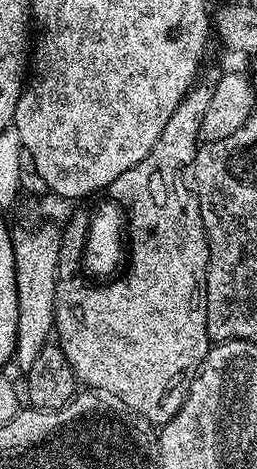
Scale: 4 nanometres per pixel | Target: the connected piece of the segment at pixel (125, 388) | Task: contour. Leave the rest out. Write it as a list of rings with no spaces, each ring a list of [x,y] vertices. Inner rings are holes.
[[[195,82],[190,92],[182,98],[180,105],[176,107],[176,113],[172,113],[172,117],[168,117],[168,125],[164,125],[164,133],[160,133],[160,141],[156,141],[156,145],[152,145],[152,153],[148,153],[148,157],[144,157],[144,161],[140,161],[140,165],[128,169],[128,173],[120,173],[120,177],[116,177],[116,181],[109,183],[97,197],[91,198],[89,202],[82,205],[87,205],[87,207],[80,208],[71,217],[70,224],[62,231],[62,248],[58,258],[54,331],[56,332],[57,346],[62,348],[68,365],[74,371],[75,380],[79,384],[87,383],[90,386],[87,388],[117,401],[125,410],[132,411],[135,415],[143,415],[149,423],[155,425],[167,423],[182,407],[182,402],[186,400],[192,381],[212,346],[206,324],[206,266],[210,250],[206,240],[206,230],[200,217],[198,197],[192,190],[187,175],[188,168],[193,164],[194,158],[198,156],[202,118],[208,109],[208,101],[212,101],[212,93],[214,92],[214,88],[209,82],[207,84],[202,82]]]

